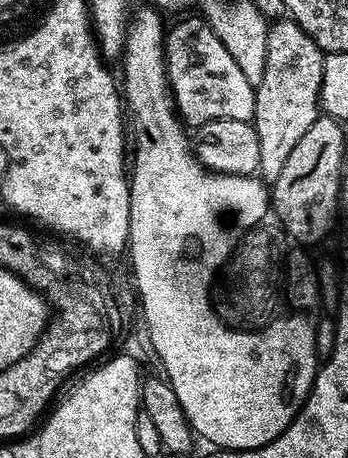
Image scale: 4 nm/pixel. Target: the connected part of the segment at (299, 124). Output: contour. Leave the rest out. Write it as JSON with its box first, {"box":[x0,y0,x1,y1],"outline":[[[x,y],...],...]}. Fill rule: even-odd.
{"box":[254,18,325,182],"outline":[[[291,18],[277,19],[269,27],[266,38],[266,74],[262,74],[262,82],[255,85],[256,109],[254,110],[254,125],[258,134],[258,152],[260,154],[260,169],[258,175],[265,182],[273,182],[285,168],[286,158],[306,132],[313,126],[317,116],[321,115],[320,91],[322,90],[322,62],[325,52],[318,42],[302,30]]]}

